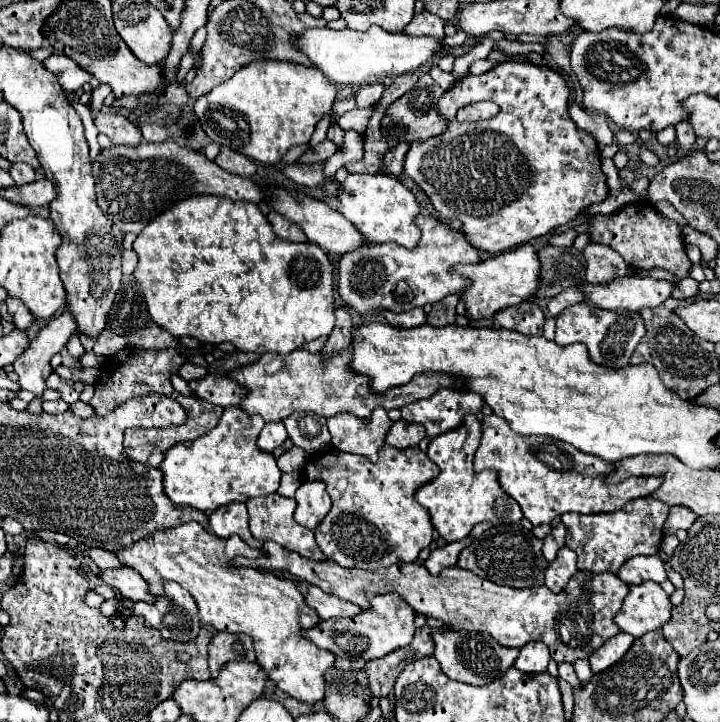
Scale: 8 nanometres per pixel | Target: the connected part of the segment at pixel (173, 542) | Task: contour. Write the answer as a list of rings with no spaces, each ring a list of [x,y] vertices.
[[[190,522],[172,530],[154,532],[134,546],[120,550],[118,558],[124,566],[140,572],[154,596],[160,596],[166,580],[178,582],[196,600],[202,624],[210,624],[222,632],[244,632],[252,638],[256,662],[280,690],[306,704],[320,702],[324,696],[324,672],[334,664],[334,654],[302,636],[303,629],[320,622],[319,616],[307,606],[292,580],[278,578],[266,570],[232,566],[226,558],[228,546],[230,550],[250,548],[236,536],[222,540],[206,532],[200,524]]]

